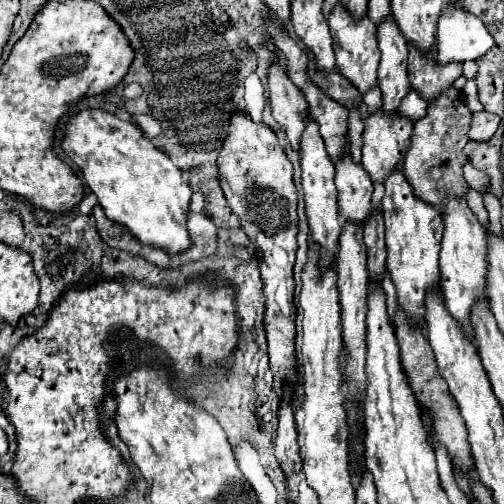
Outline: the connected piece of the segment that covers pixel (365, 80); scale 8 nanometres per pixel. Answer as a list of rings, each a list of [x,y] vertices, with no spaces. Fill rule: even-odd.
[[[336,4],[328,16],[328,26],[334,40],[336,68],[364,94],[368,88],[376,86],[376,68],[380,60],[380,50],[376,44],[376,24],[368,16],[354,18],[342,4]]]

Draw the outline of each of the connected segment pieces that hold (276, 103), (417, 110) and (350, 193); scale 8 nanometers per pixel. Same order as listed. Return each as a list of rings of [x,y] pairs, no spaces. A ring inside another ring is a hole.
[[[274,58],[268,72],[268,90],[274,120],[284,126],[292,148],[298,148],[308,116],[308,102],[304,100],[304,92],[300,92],[288,78],[286,68],[278,64],[278,58]]]
[[[410,88],[410,92],[406,94],[406,98],[402,100],[402,104],[398,106],[398,114],[400,116],[406,116],[410,120],[418,120],[420,116],[424,116],[428,102],[422,96],[418,96],[418,94],[420,92],[416,88]]]
[[[346,148],[346,154],[336,162],[336,188],[338,188],[338,212],[344,220],[362,224],[372,210],[372,180],[362,164],[356,164]]]

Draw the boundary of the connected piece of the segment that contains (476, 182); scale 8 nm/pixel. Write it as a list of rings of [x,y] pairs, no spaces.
[[[470,160],[464,164],[464,176],[466,176],[468,186],[472,186],[472,188],[478,190],[478,192],[484,192],[484,186],[488,184],[488,176],[486,176],[482,170],[474,168],[474,166],[470,164]]]

